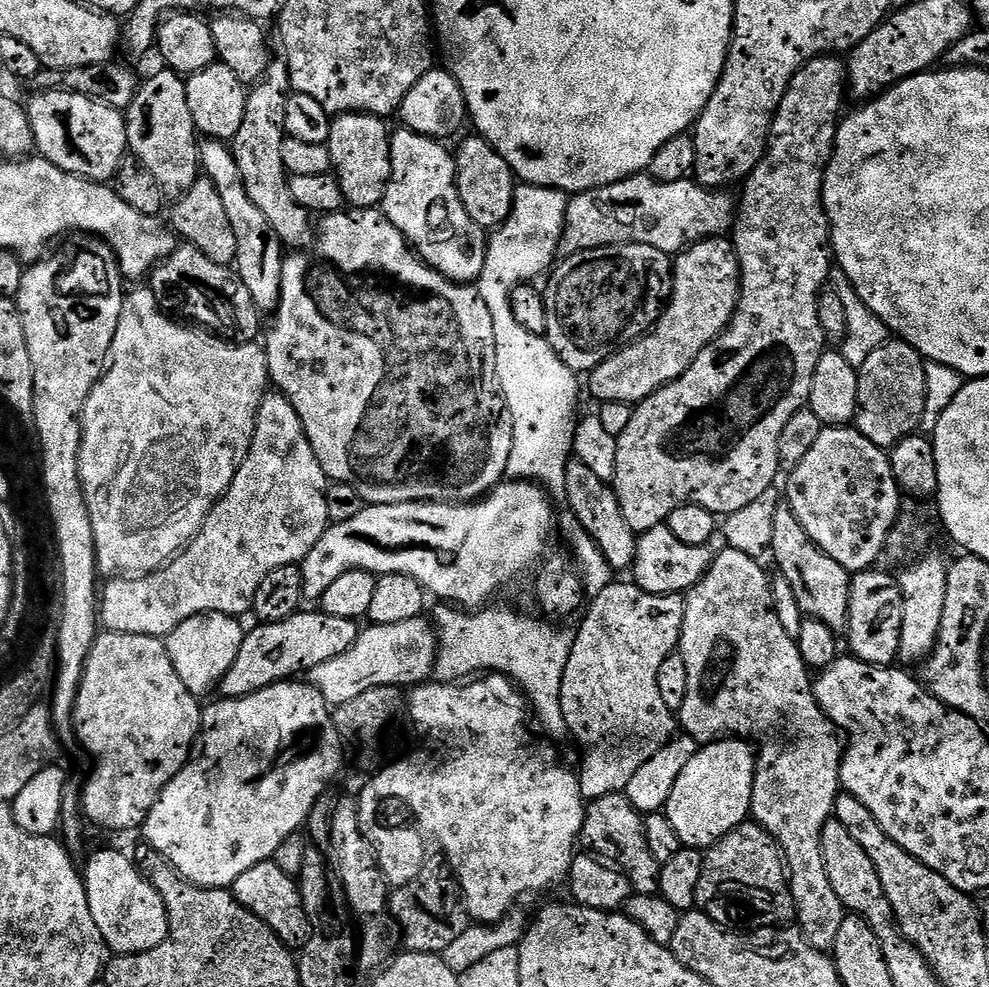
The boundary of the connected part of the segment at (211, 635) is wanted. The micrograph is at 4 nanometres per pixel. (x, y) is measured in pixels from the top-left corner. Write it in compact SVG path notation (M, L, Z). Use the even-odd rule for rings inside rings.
M208 612L187 619L182 626L176 627L165 639L165 644L179 678L193 696L202 698L210 689L213 691L219 685L226 670L238 656L243 641L244 633L237 617Z

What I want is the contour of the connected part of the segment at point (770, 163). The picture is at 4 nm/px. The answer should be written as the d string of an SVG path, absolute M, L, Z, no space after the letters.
M829 54L814 58L803 64L798 74L794 74L776 111L768 135L768 148L764 151L762 162L758 162L756 169L744 181L742 185L744 193L738 196L736 223L730 233L740 263L740 301L736 313L732 315L731 322L720 337L710 346L706 346L706 350L702 350L698 358L694 358L690 370L686 370L682 378L662 386L662 390L650 394L650 398L633 407L629 425L626 426L626 430L622 430L620 436L615 437L618 446L618 462L614 470L614 478L610 483L612 489L616 491L618 506L622 506L622 514L634 533L639 534L665 523L670 513L678 510L678 506L683 504L700 504L706 510L715 512L717 517L728 517L732 512L750 506L756 498L762 498L766 489L777 483L776 476L781 475L778 438L782 438L782 429L786 427L786 422L790 422L790 418L794 418L798 410L806 407L810 398L810 386L814 386L814 370L818 370L818 358L826 350L824 331L818 322L818 298L824 285L829 283L830 273L834 268L834 257L832 227L828 225L828 215L824 209L824 169L830 162L832 147L836 144L836 129L838 117L841 115L840 107L844 104L844 92L846 96L846 64L839 55Z

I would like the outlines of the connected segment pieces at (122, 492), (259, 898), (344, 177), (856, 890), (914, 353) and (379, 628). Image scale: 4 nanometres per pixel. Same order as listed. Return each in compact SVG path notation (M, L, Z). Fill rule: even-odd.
M136 286L124 297L122 318L118 318L118 330L114 330L114 342L108 351L108 362L100 380L90 390L90 398L86 398L82 422L82 442L78 458L78 474L84 491L84 501L90 514L90 526L94 530L94 546L96 547L96 567L104 578L135 578L148 576L157 572L164 565L175 560L187 548L190 541L202 530L210 510L221 500L234 482L234 474L242 466L246 454L252 445L256 433L256 419L260 403L270 388L268 379L268 359L259 343L233 344L208 330L183 328L180 324L168 320L168 316L159 308L158 297L152 293L151 287Z
M275 859L264 860L258 866L246 870L242 878L233 882L230 891L238 902L242 902L254 915L266 921L273 934L289 948L303 948L311 936L313 925L304 909L297 877L286 874L286 870L282 870L282 866L278 866Z
M346 112L337 115L330 126L328 153L332 159L332 172L338 186L342 186L345 205L352 208L375 208L383 205L390 182L390 128L379 116L365 112Z
M835 818L829 820L822 836L822 850L826 862L826 874L830 874L830 886L834 886L845 909L877 925L886 923L888 918L890 920L893 915L892 908L884 896L882 882L878 878L878 870L874 870L874 862L870 860L866 850L852 837L849 825Z
M892 338L866 358L857 369L858 404L854 426L879 448L890 450L906 437L915 435L925 412L926 361L916 348Z
M419 616L410 618L410 622L394 622L394 626L369 623L367 627L360 631L346 654L314 666L310 674L310 683L326 697L329 705L343 706L350 698L374 690L374 686L423 684L433 675L438 637L431 619Z

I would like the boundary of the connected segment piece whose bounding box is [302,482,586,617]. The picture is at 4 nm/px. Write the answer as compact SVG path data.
M501 482L487 496L470 504L436 504L433 500L419 500L409 504L365 506L358 518L329 526L322 538L318 538L314 550L310 550L308 557L302 561L304 599L308 602L319 601L326 590L330 590L330 586L342 578L342 574L363 570L377 577L406 574L418 581L425 593L432 595L433 592L440 600L453 600L456 603L453 605L464 610L479 610L507 584L540 568L536 572L536 596L541 606L549 612L547 615L568 616L571 612L579 613L586 600L586 589L579 571L567 555L564 557L560 552L548 552L552 528L554 532L551 503L553 501L548 493L535 482Z

